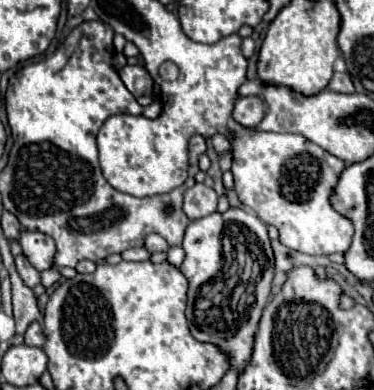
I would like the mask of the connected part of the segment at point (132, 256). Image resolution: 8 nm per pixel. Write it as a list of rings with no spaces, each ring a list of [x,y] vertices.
[[[131,248],[131,250],[125,250],[121,256],[123,256],[123,260],[143,262],[143,260],[149,260],[151,258],[151,252],[147,248]]]

